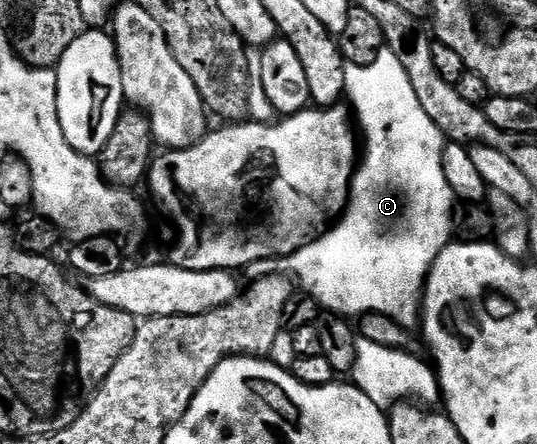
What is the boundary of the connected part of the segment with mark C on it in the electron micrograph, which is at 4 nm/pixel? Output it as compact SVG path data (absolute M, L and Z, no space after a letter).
M389 49L381 51L376 61L368 65L347 66L345 98L348 103L350 99L349 106L356 116L364 150L350 183L345 212L338 221L342 223L335 222L313 243L293 251L285 260L285 270L293 276L297 286L327 312L346 317L361 317L370 312L395 317L417 316L422 310L422 296L430 267L452 242L453 235L450 234L456 231L456 200L444 178L442 164L444 136L432 117L424 113L424 105L420 105L416 89L412 89L412 81L408 81L408 73L404 71L400 57Z

